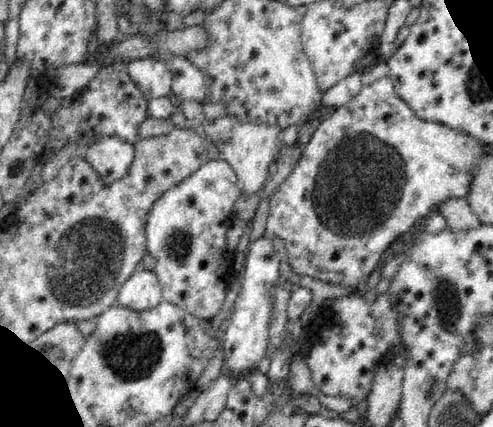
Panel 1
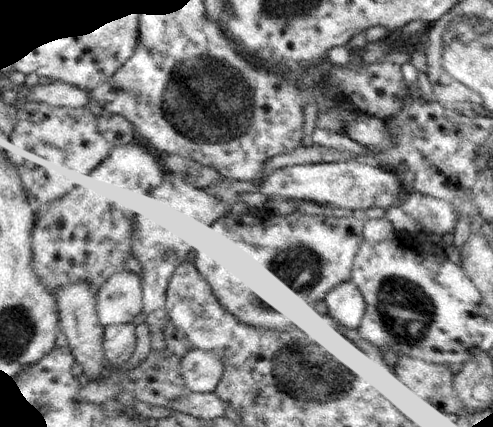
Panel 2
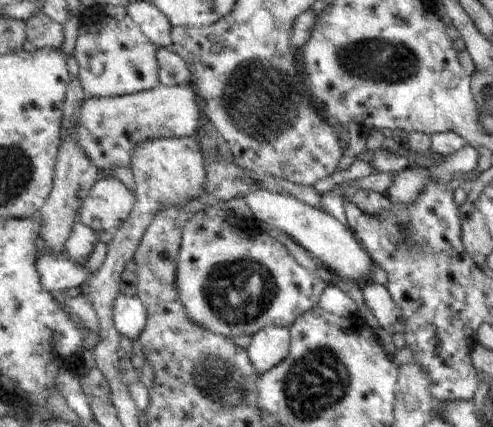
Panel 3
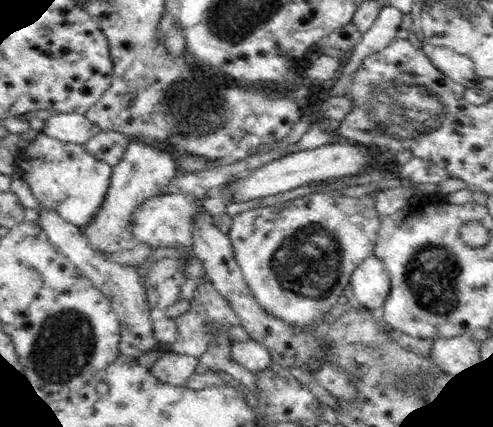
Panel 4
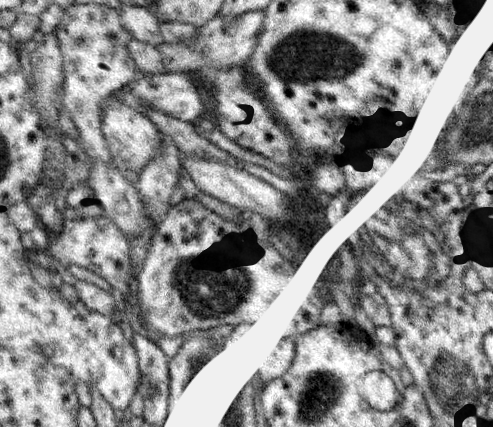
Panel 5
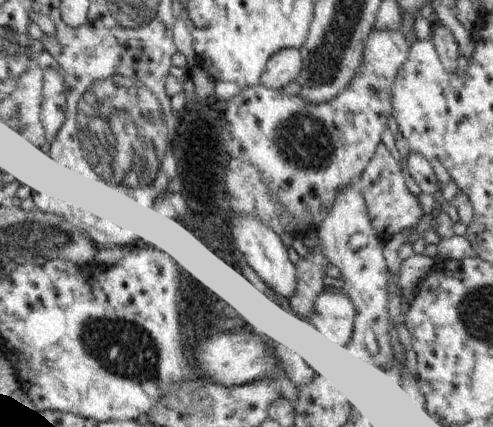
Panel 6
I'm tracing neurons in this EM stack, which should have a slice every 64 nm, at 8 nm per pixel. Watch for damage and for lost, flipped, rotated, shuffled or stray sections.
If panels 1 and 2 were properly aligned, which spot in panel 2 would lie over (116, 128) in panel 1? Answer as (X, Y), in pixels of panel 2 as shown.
(178, 367)

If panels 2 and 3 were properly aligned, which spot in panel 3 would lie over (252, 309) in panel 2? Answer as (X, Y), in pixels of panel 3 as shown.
(208, 293)

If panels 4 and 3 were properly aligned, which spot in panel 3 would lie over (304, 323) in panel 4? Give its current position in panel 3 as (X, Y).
(189, 328)

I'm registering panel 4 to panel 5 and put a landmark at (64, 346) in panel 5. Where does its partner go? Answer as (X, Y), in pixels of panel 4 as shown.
(240, 418)

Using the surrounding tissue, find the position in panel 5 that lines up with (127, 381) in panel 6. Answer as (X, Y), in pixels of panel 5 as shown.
(276, 33)

